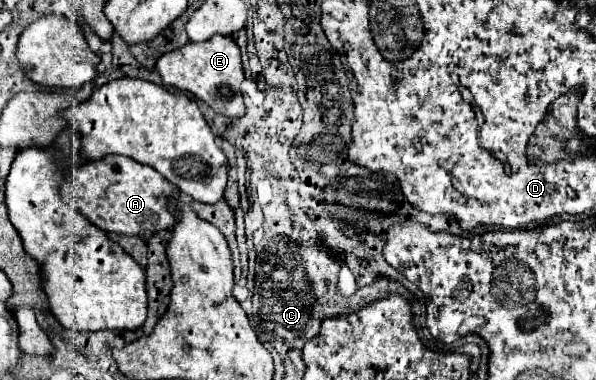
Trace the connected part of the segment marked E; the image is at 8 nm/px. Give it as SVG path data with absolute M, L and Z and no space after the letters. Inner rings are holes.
M214 35L210 41L202 43L186 43L182 49L174 49L164 53L156 61L156 71L162 75L164 85L172 85L180 91L188 91L194 97L206 101L216 113L226 117L242 117L244 101L240 93L240 85L244 81L244 69L240 61L240 49L234 37Z

